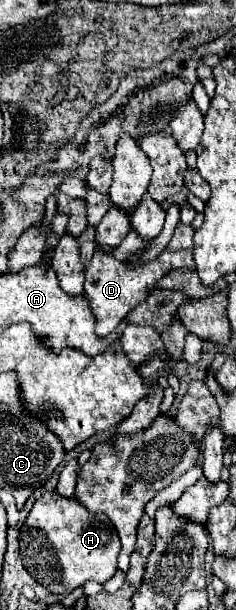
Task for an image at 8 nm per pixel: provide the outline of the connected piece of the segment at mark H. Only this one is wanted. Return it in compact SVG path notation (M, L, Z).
M44 492L20 528L20 556L38 584L54 594L68 594L86 580L104 584L116 572L120 538L106 514L88 512L78 500Z

